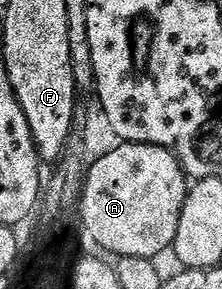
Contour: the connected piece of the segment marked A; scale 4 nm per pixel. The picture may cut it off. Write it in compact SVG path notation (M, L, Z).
M122 143L120 149L107 154L89 171L78 210L79 218L84 218L83 230L91 234L105 252L113 251L113 256L155 260L156 255L171 248L178 233L178 217L182 217L182 205L188 196L189 186L183 167L176 160L176 156L165 147Z

